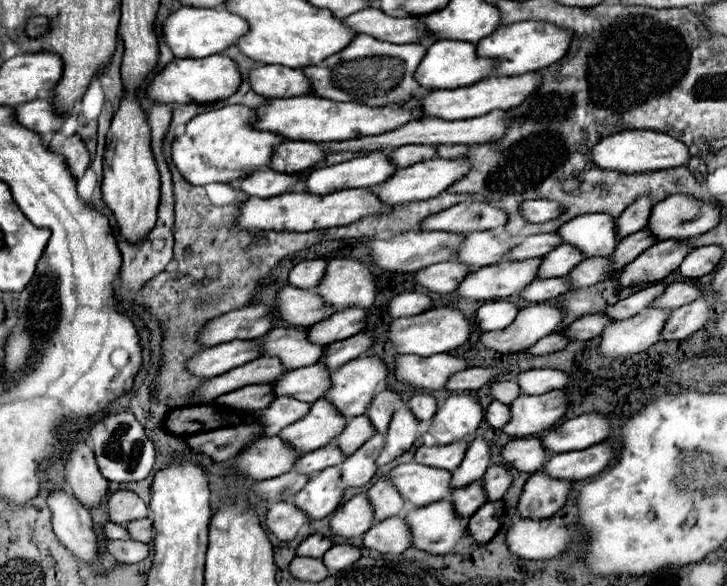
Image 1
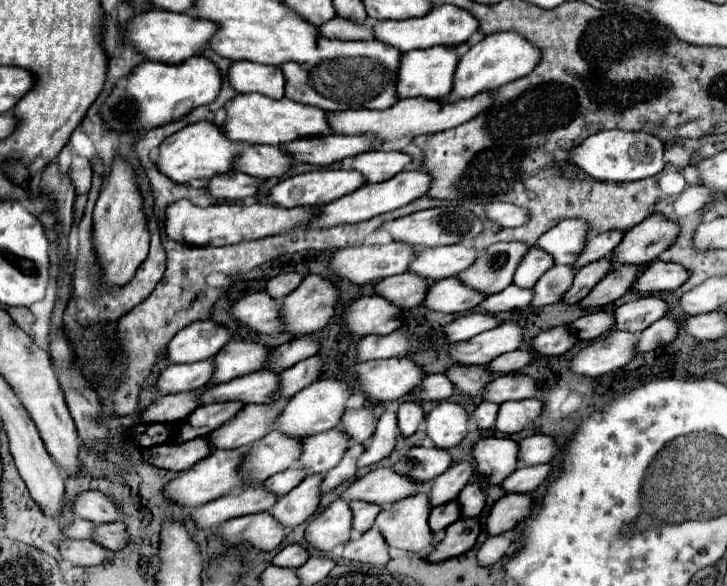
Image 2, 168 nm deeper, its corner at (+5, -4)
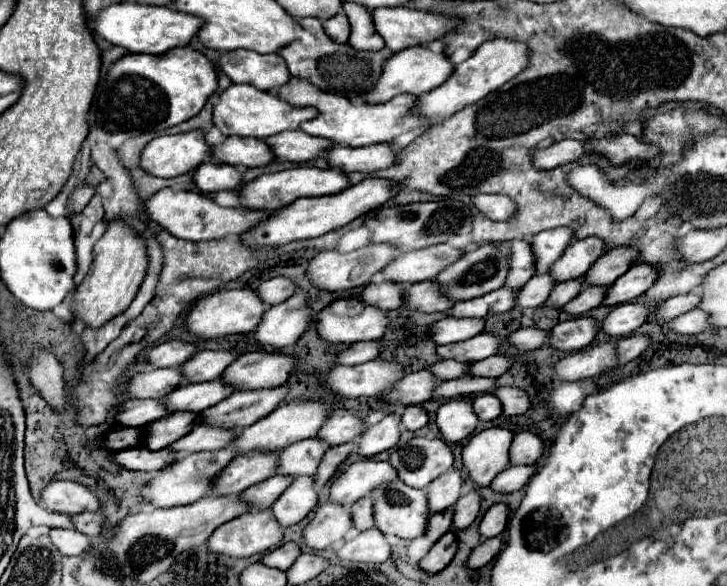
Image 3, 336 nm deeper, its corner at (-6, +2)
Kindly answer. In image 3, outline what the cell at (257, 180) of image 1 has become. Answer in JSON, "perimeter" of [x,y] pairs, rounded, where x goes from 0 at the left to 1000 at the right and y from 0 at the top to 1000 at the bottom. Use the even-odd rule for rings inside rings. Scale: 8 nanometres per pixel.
{"perimeter":[[[279,276],[265,294],[265,311],[276,328],[323,324],[331,314],[331,294],[304,276]]]}

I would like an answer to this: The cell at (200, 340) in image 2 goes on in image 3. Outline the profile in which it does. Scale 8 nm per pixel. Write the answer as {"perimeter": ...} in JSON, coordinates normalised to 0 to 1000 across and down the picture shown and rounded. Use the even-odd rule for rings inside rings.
{"perimeter":[[[232,580],[224,587],[216,587],[202,604],[205,628],[243,628],[257,611],[263,611],[271,601],[271,594],[260,584],[249,580]]]}

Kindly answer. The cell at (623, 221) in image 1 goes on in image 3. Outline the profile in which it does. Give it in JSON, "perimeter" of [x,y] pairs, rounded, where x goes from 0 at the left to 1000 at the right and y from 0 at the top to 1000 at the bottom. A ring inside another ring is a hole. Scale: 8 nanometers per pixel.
{"perimeter":[[[805,406],[788,413],[785,420],[780,420],[772,440],[761,447],[761,454],[755,457],[755,471],[763,481],[799,474],[813,457],[813,447],[818,447],[818,440],[824,440],[827,433],[829,433],[829,413],[824,413],[824,406]]]}

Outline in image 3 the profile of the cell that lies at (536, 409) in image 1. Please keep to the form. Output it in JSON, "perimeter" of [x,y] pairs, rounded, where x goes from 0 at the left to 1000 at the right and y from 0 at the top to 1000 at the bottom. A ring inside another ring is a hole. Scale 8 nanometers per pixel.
{"perimeter":[[[684,659],[678,666],[678,672],[689,683],[695,710],[722,706],[730,693],[730,683],[728,683],[725,669],[717,666],[717,662],[708,662],[708,659]]]}

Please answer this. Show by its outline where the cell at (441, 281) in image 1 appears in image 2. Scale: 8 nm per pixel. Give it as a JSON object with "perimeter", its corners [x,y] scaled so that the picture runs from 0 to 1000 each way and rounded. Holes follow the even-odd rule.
{"perimeter":[[[556,464],[523,478],[517,485],[517,502],[528,505],[531,512],[539,512],[550,526],[572,526],[583,515],[589,491],[591,491],[591,478],[583,478],[583,471]]]}

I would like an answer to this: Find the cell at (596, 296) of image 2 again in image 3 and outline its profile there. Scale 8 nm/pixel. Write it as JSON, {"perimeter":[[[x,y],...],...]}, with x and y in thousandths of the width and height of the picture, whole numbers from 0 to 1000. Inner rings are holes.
{"perimeter":[[[805,488],[785,515],[780,515],[774,522],[774,529],[785,539],[802,539],[807,536],[813,526],[821,526],[829,515],[829,502],[835,498],[835,491],[818,491],[818,488]]]}

